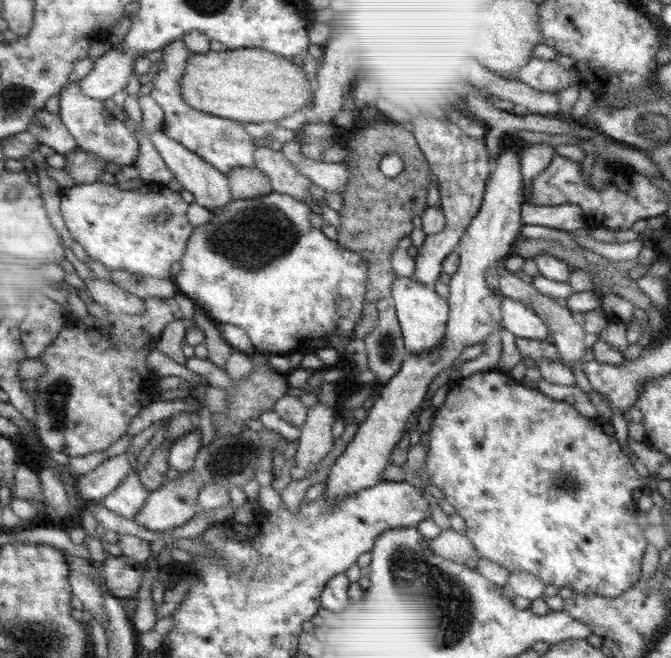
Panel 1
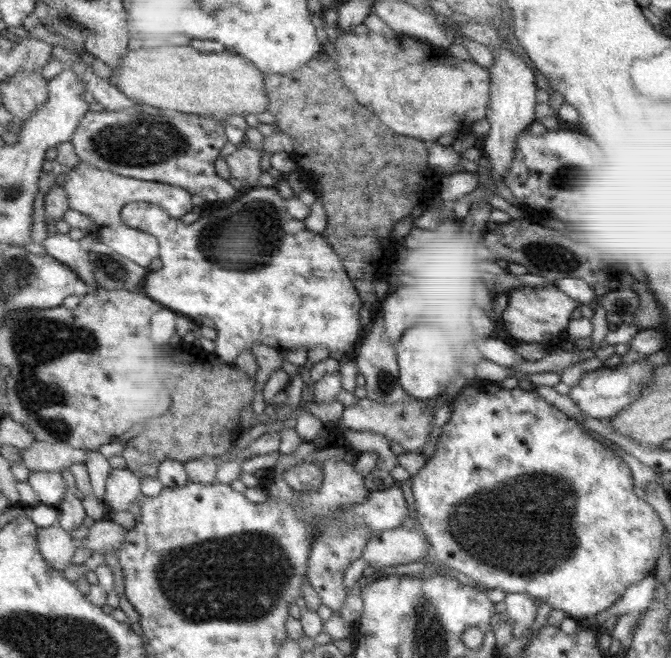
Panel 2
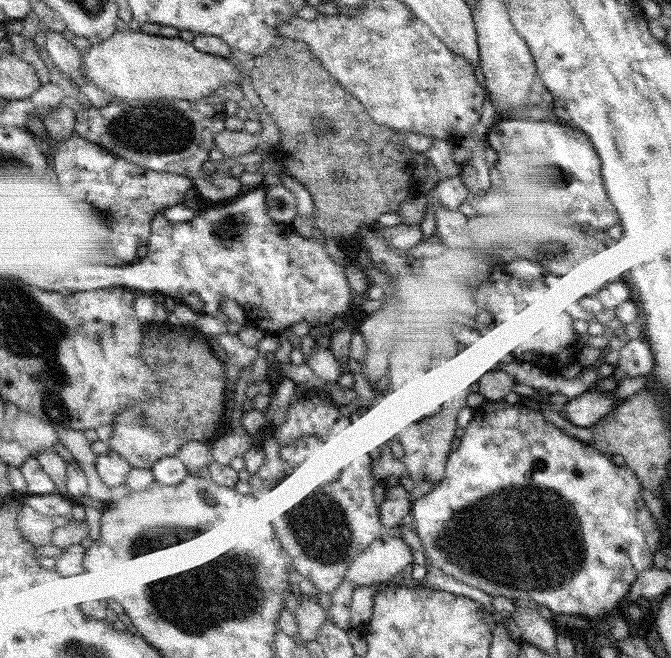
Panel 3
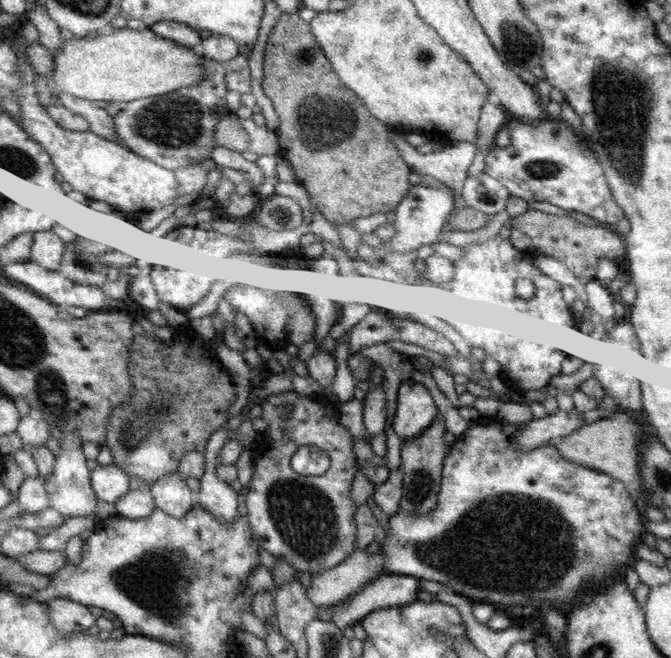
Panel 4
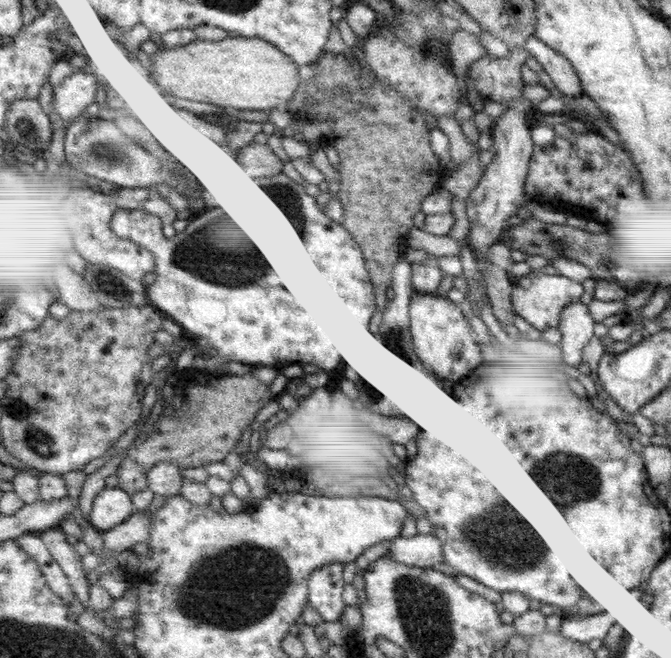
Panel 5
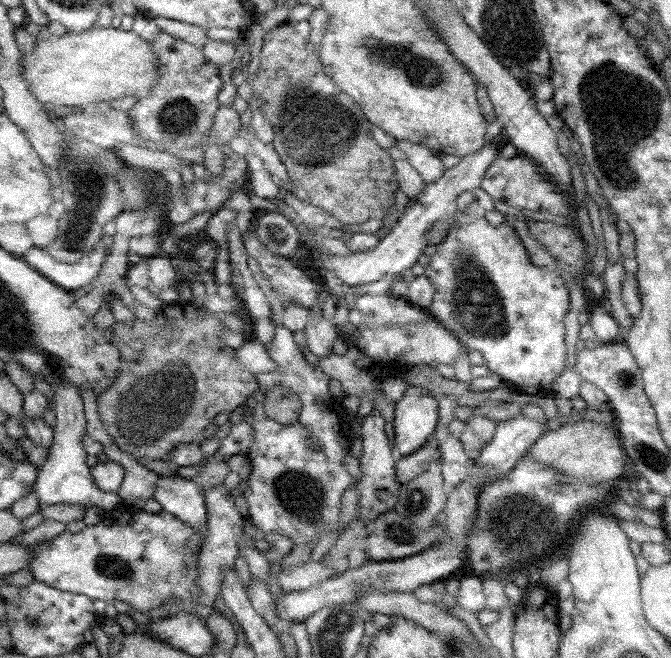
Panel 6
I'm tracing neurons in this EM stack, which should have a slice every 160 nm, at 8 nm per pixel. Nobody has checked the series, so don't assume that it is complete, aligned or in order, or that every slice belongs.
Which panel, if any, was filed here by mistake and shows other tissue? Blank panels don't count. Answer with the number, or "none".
none

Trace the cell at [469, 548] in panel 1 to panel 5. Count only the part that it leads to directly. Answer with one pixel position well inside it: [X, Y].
[422, 551]

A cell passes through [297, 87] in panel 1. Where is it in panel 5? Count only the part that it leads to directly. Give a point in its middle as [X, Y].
[237, 75]

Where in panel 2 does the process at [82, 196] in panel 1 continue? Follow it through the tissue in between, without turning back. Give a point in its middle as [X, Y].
[98, 194]

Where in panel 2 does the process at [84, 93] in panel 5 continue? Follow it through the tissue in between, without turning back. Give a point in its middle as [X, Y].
[6, 181]

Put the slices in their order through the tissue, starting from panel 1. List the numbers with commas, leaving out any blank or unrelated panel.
1, 5, 2, 3, 4, 6

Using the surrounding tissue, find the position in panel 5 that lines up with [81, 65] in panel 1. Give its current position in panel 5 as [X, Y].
[72, 73]

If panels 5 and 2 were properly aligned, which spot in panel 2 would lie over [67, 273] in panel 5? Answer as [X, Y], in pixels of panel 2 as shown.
[78, 263]

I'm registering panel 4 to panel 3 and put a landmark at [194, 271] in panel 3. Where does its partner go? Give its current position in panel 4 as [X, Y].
[198, 293]

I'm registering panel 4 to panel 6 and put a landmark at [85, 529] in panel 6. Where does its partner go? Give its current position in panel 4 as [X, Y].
[82, 539]

